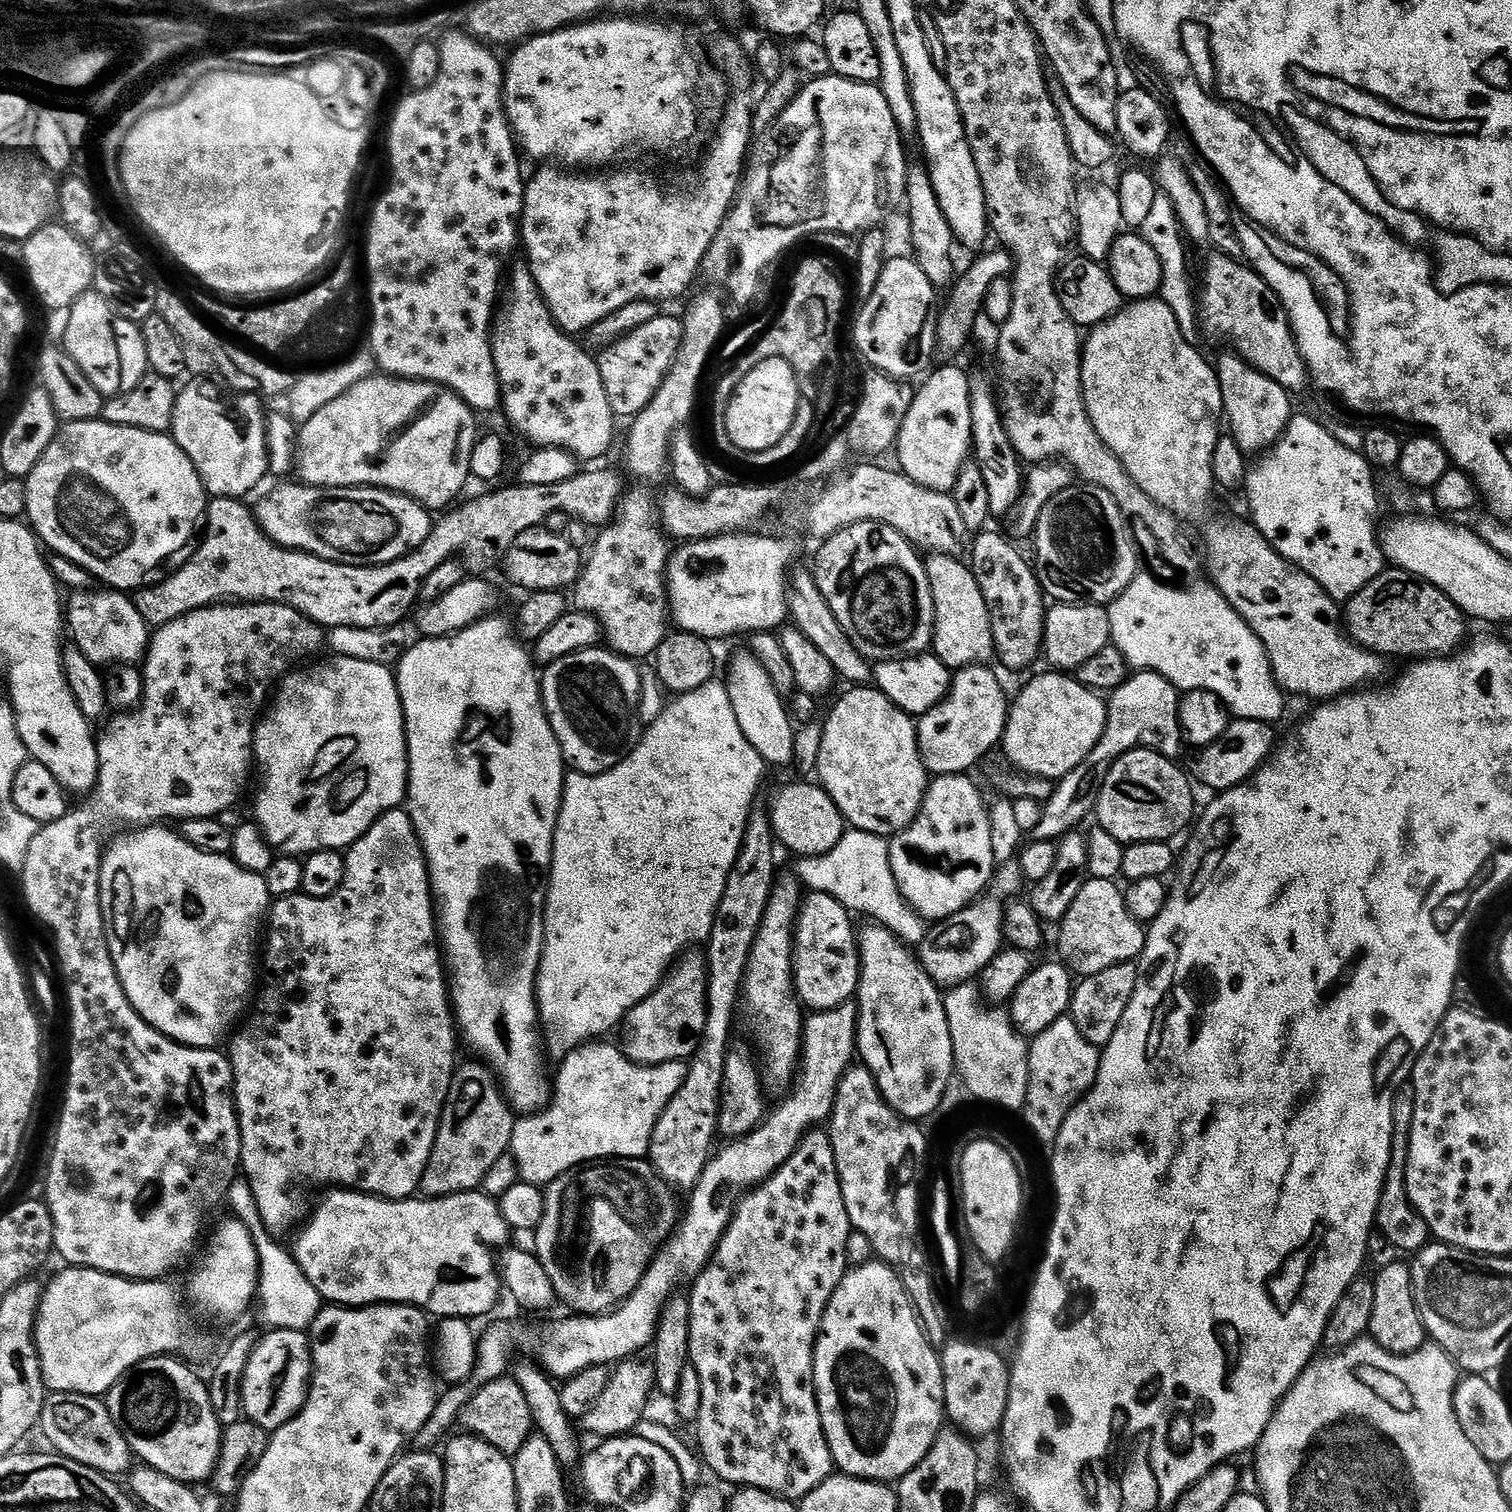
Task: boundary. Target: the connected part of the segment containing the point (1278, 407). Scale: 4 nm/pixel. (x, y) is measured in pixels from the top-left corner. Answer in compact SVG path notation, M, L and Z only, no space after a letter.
M1226 353L1221 364L1217 365L1220 389L1223 391L1228 427L1232 430L1233 443L1246 456L1273 449L1285 435L1294 418L1291 393L1268 375L1250 367L1235 353Z

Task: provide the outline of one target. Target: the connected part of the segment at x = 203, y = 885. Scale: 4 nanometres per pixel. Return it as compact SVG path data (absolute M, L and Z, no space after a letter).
M148 826L143 830L140 841L124 848L120 852L120 869L112 880L112 904L110 900L110 932L115 943L111 945L112 961L120 975L126 996L138 1010L138 1014L150 1026L159 1032L190 1048L212 1050L224 1040L224 1035L236 1024L236 1019L244 1012L252 991L256 988L256 943L260 940L260 927L264 924L264 915L268 912L268 903L272 896L268 893L268 884L257 871L243 868L236 860L227 855L216 855L207 850L198 849L184 839L179 831L171 832L168 826Z

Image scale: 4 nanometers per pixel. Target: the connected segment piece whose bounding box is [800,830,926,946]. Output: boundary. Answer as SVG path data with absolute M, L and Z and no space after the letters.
M851 831L850 836L839 845L840 850L832 853L829 857L826 854L816 854L809 860L804 860L800 864L800 876L804 879L803 887L813 893L821 892L830 898L837 900L841 906L848 909L849 912L860 916L873 916L871 919L875 923L884 925L885 928L909 945L916 946L916 943L924 936L924 927L926 921L923 916L919 916L915 910L908 905L908 900L900 892L899 882L896 880L896 874L892 869L892 858L894 848L885 837L875 836L869 832Z

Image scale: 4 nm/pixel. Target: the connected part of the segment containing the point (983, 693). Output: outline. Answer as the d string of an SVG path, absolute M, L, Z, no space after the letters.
M984 676L968 692L965 700L960 700L952 708L952 713L945 718L941 724L932 724L928 728L928 733L922 736L922 755L925 767L933 777L937 776L959 776L971 773L975 764L980 764L992 751L1001 747L1004 733L1008 730L1010 719L1010 703L1008 696L1004 693L1004 688L992 676Z

